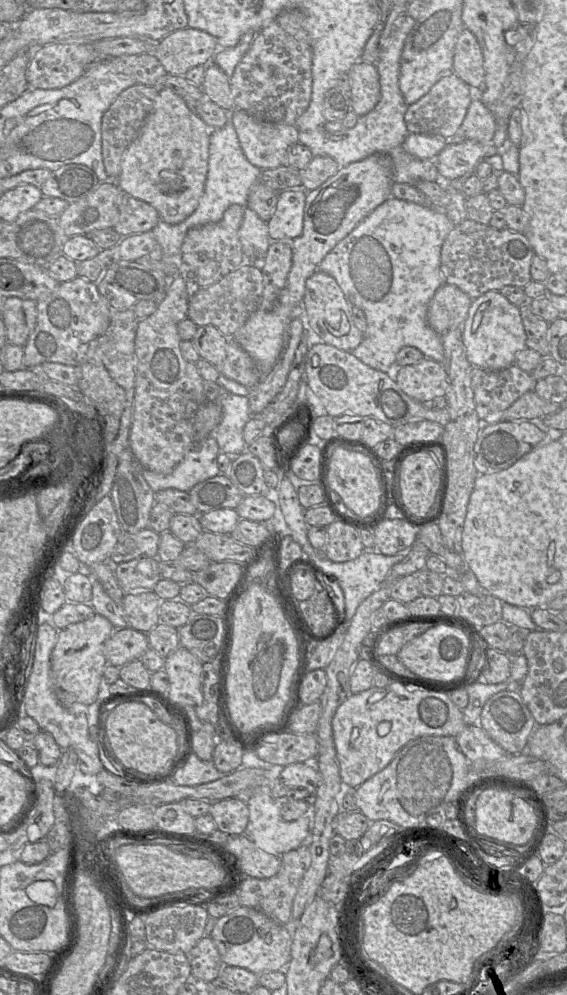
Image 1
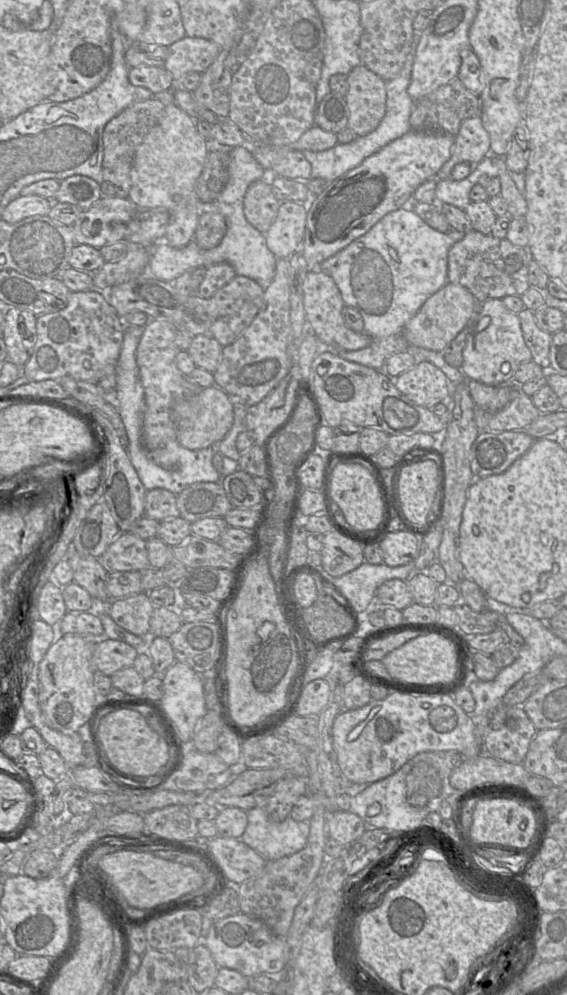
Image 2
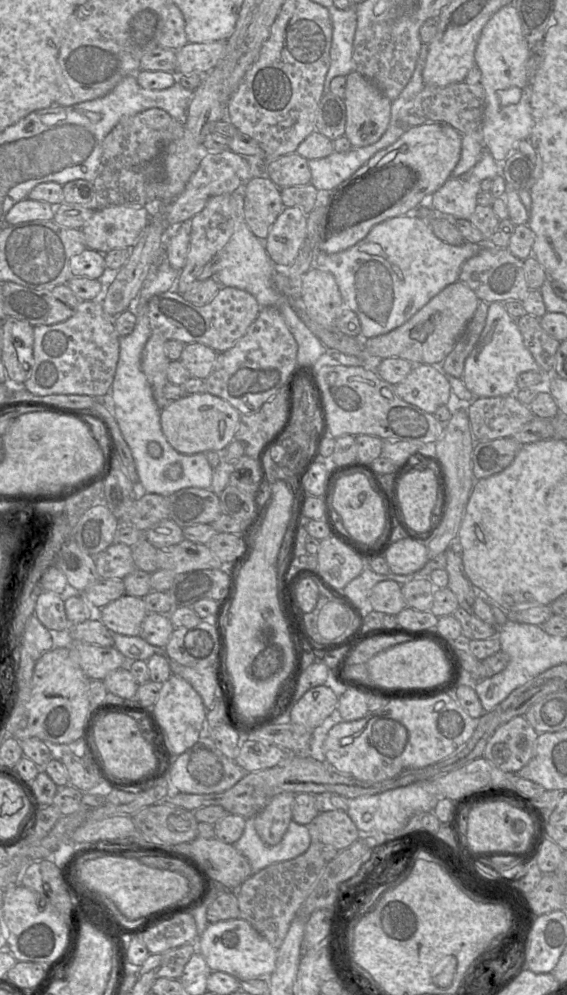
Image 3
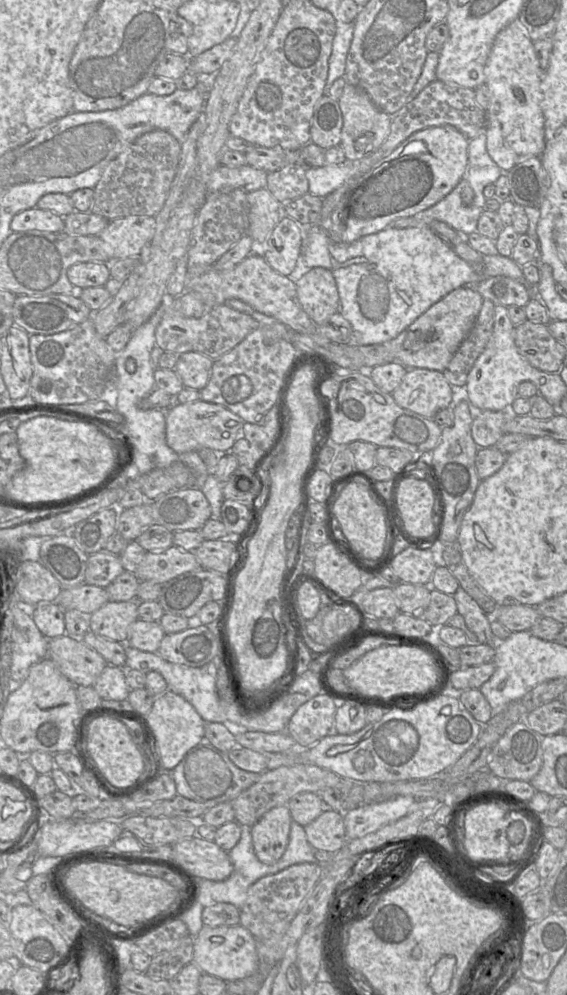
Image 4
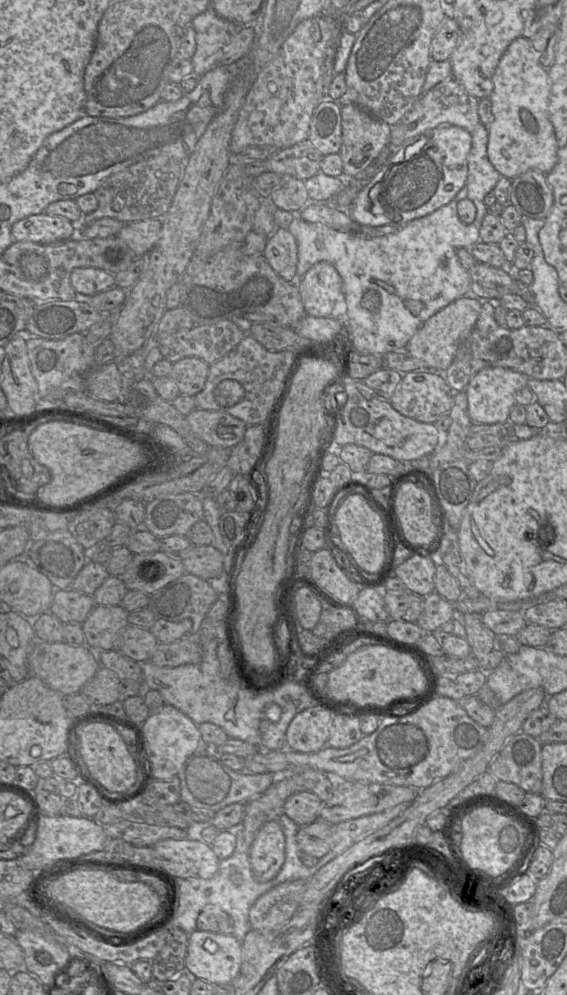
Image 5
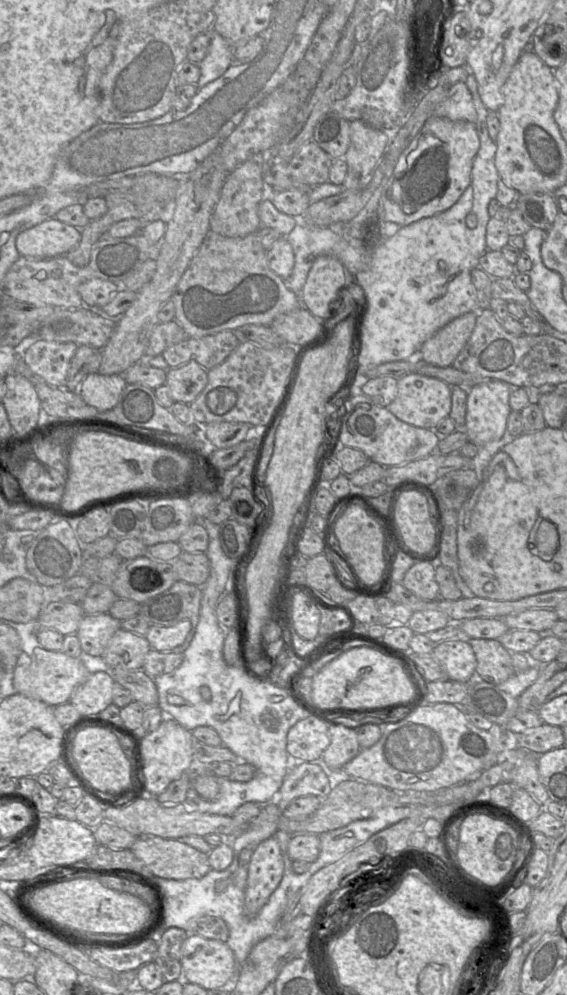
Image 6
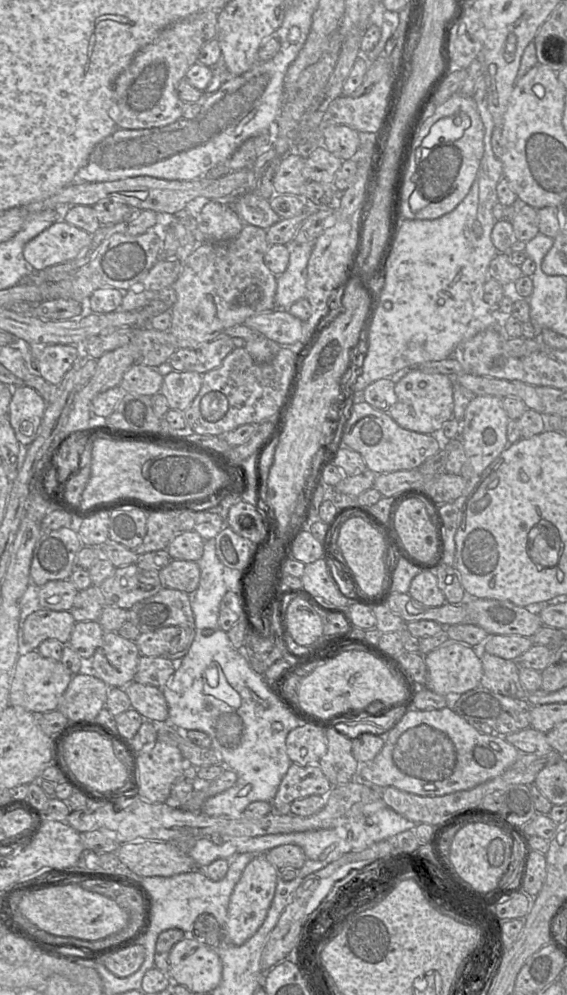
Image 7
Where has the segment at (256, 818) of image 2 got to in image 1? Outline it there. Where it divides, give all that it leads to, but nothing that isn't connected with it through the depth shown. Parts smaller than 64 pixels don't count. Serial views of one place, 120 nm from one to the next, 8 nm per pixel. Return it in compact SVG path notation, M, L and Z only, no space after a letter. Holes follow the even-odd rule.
M271 785L257 787L245 800L249 809L249 819L243 834L263 851L281 857L309 839L311 833L310 812L297 820L285 821L280 814L282 803L273 799Z

